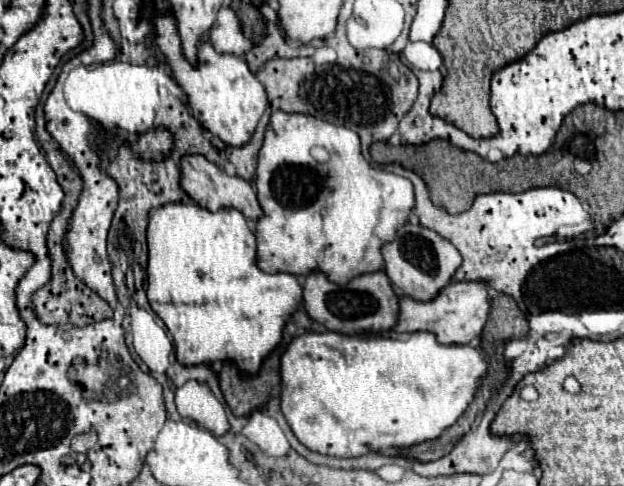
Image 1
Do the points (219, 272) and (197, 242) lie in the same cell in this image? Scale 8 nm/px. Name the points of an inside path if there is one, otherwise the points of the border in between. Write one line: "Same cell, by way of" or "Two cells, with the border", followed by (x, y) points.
Same cell, by way of (218, 267), (203, 258)

